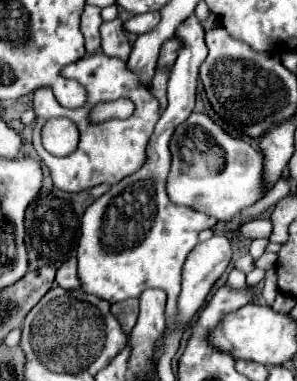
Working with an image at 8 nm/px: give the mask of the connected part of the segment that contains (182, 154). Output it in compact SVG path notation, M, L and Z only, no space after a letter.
M192 113L190 119L186 119L174 133L170 141L172 151L172 169L170 169L170 181L168 181L168 193L170 199L178 205L186 205L192 209L198 209L202 213L210 213L212 217L218 217L218 221L230 221L236 217L242 209L252 207L266 195L266 183L264 183L264 157L256 149L252 149L246 141L232 137L228 131L220 129L208 115L204 113Z

